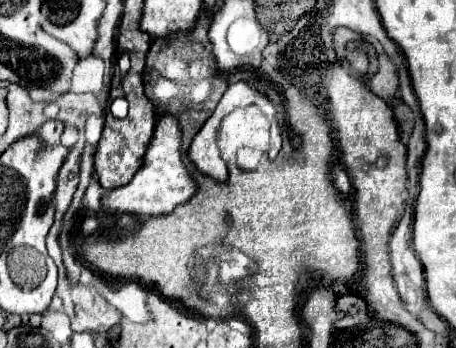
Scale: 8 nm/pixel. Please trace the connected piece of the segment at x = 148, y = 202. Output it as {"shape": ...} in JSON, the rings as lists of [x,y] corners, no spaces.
{"shape":[[[162,115],[154,129],[154,135],[144,155],[142,167],[138,169],[138,173],[132,177],[128,185],[106,193],[104,211],[134,213],[140,217],[164,215],[164,213],[170,213],[176,205],[184,203],[188,197],[192,197],[194,191],[196,191],[196,185],[180,159],[180,127],[174,117]]]}

